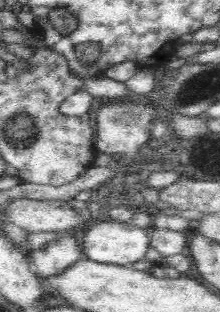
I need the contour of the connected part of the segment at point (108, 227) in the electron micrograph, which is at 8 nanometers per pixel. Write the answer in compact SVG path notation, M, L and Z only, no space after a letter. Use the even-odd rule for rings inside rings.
M117 221L99 222L91 226L81 244L86 259L117 266L127 266L144 259L149 246L147 230Z

